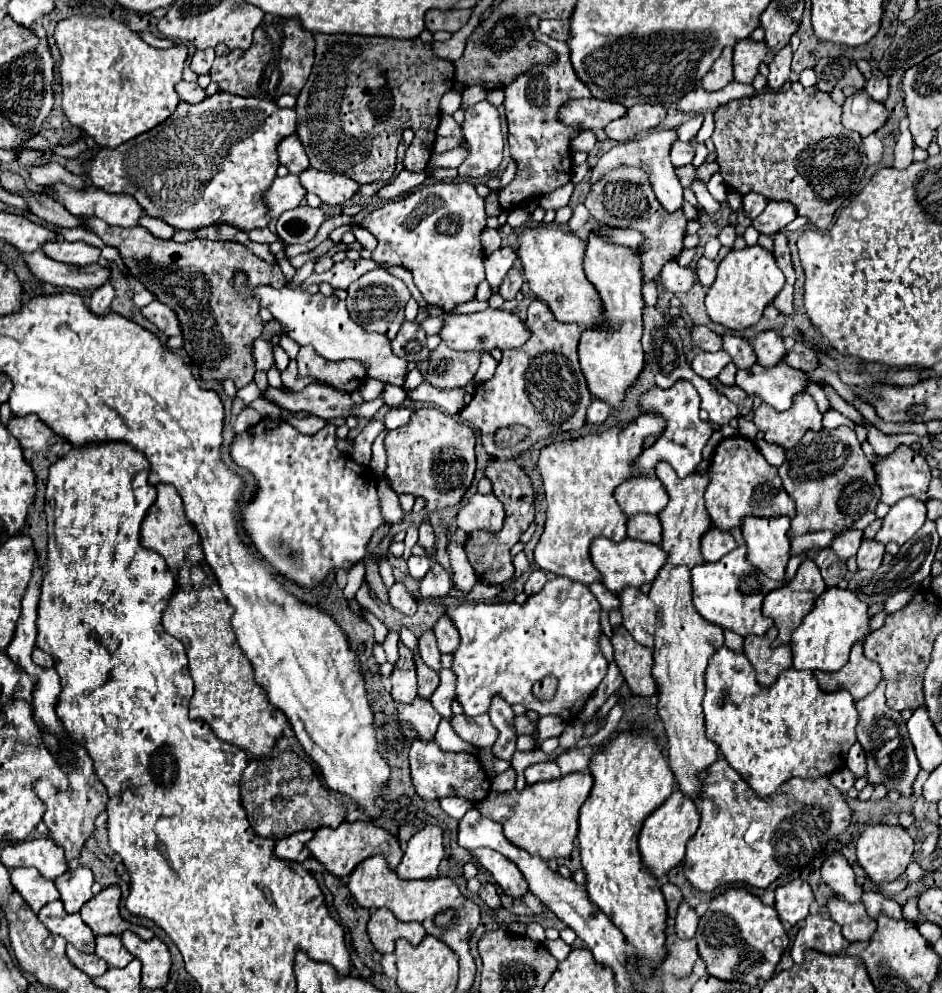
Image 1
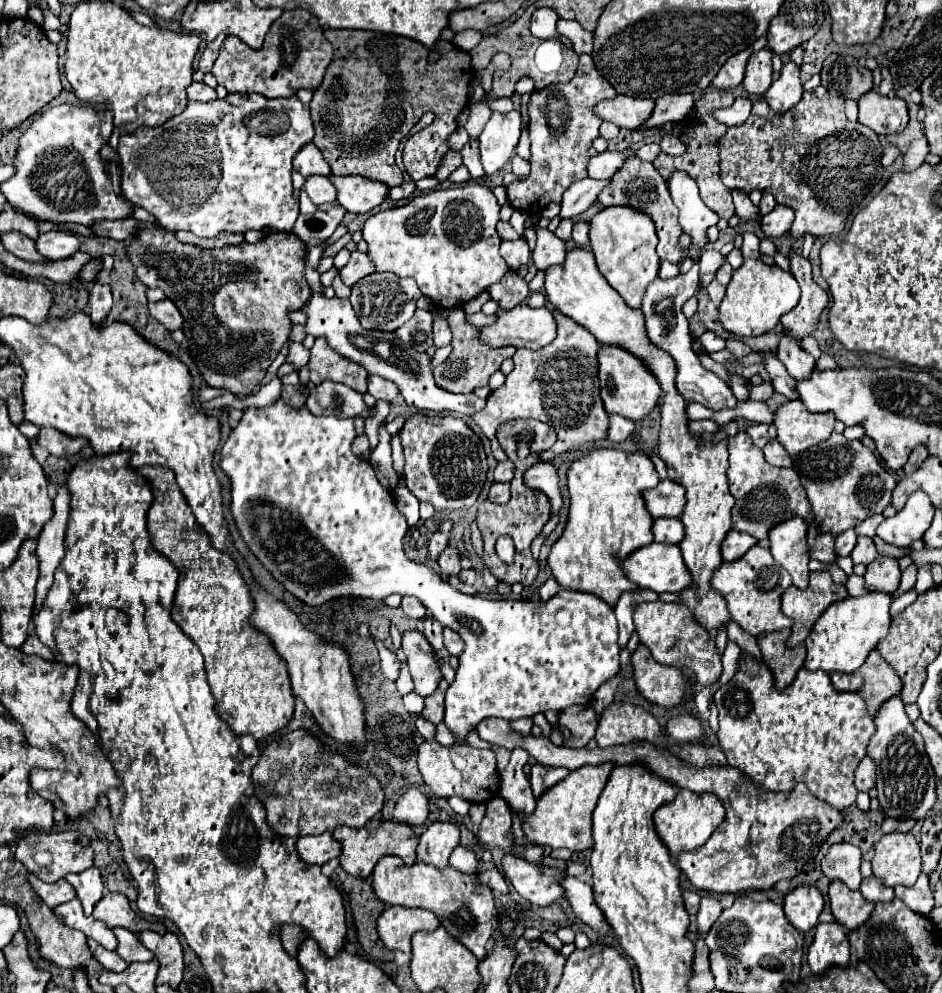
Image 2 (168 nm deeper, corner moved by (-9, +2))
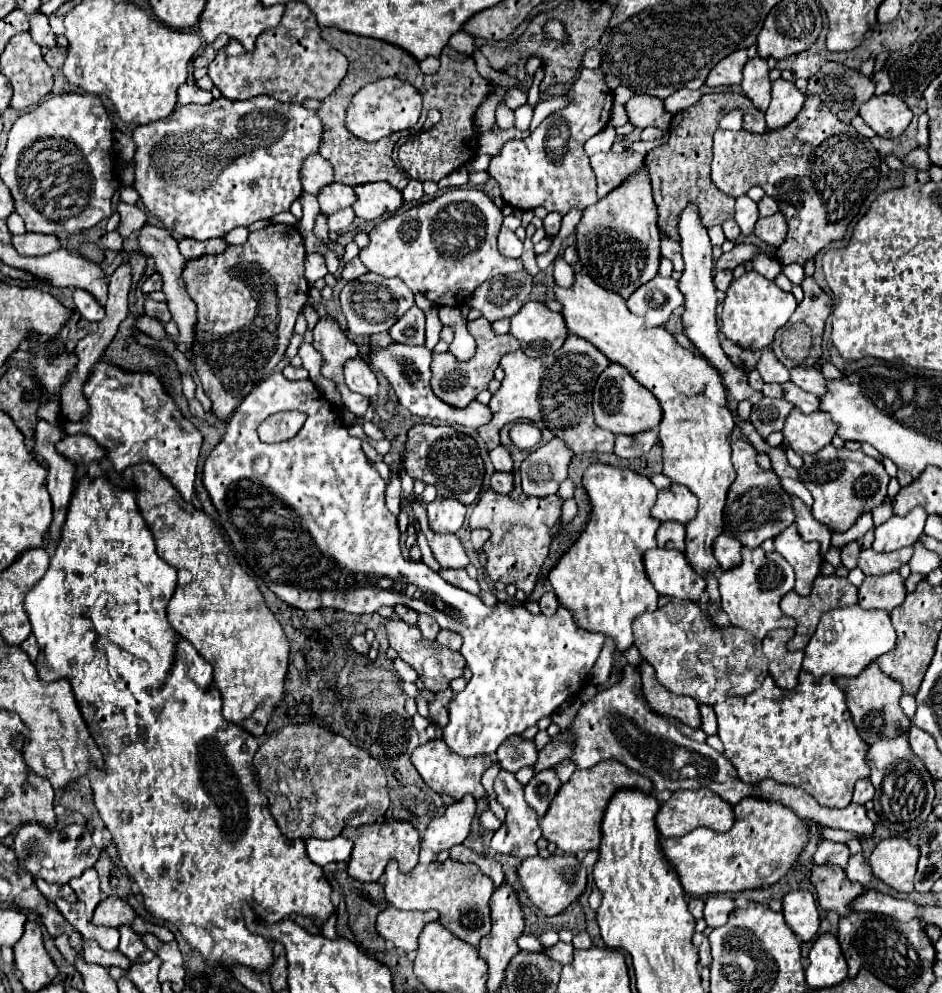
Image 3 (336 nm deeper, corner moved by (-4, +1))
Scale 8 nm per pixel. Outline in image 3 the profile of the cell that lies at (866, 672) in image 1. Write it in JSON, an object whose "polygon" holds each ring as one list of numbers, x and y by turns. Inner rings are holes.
{"polygon":[[872,663,872,667,866,667,860,677,856,679,836,679,836,683,846,691,846,701,848,709,854,717,854,725,860,733,860,737,872,745,874,741,886,737,892,739,900,733,908,733,910,729,910,719,904,715,900,707,900,697,902,697,902,685,884,675,878,667,878,663]]}

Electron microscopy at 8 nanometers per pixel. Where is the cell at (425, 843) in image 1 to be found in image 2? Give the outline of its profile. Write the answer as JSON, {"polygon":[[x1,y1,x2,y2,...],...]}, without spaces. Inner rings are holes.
{"polygon":[[433,822,419,836,417,860,441,870,449,866,449,856,457,846,459,846,459,828,451,822]]}

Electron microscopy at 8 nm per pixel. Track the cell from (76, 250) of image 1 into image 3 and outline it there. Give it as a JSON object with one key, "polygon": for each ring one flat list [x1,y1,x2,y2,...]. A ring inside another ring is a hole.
{"polygon":[[42,233,10,235,10,243,20,255,46,255,48,251,60,249,60,241,56,235,42,235]]}

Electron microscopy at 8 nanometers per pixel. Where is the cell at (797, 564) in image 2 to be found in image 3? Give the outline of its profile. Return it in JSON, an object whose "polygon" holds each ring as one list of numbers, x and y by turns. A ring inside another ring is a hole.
{"polygon":[[790,525,784,533,774,539,776,551,794,567,796,571,796,587,798,595,810,595,814,579,820,575,822,555,820,543,804,541,796,531,796,525]]}

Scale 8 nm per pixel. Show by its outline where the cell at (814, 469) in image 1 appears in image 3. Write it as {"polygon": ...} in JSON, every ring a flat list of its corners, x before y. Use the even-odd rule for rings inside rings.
{"polygon":[[834,445,820,449,816,455,804,455,800,475,814,497,812,515,834,531,848,531,862,513,876,509,884,501,890,481,884,465,876,459,864,455,862,451,848,451,846,447,836,449]]}

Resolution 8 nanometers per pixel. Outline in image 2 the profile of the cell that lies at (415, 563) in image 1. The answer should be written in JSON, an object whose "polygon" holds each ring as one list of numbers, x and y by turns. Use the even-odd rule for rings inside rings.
{"polygon":[[443,522,441,530,433,534,433,538,429,540,429,562,437,562,437,556,445,550,447,540,449,540,449,530,451,530,451,522]]}

